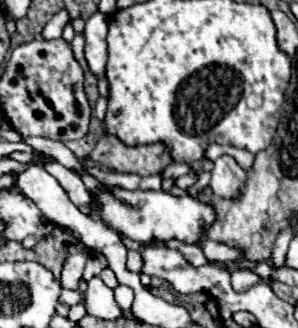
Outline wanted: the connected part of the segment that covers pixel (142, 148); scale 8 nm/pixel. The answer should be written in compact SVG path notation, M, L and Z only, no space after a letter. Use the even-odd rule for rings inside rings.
M105 133L95 149L87 155L91 161L99 161L109 171L117 173L137 173L141 177L161 173L169 163L173 163L169 149L161 143L127 147L117 137Z

